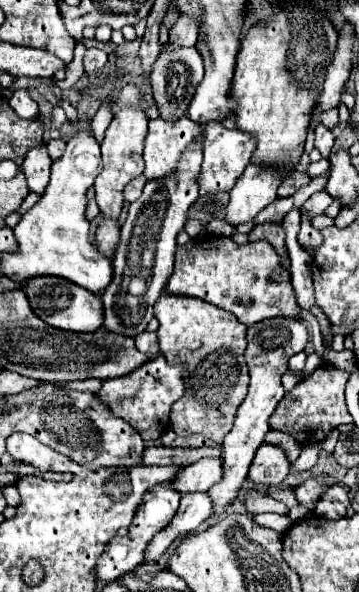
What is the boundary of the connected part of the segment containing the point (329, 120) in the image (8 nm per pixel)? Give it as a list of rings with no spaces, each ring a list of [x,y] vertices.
[[[328,109],[328,111],[322,111],[322,113],[318,115],[318,119],[320,119],[320,123],[322,123],[324,127],[332,129],[334,125],[338,125],[338,109]]]

